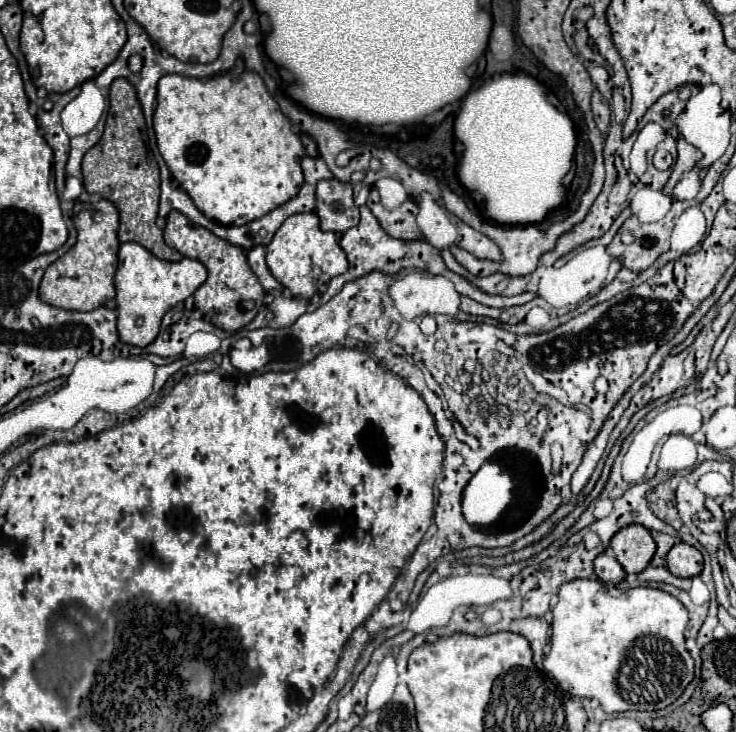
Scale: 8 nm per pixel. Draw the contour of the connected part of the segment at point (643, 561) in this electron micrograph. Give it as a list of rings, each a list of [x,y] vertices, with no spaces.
[[[628,525],[626,529],[620,529],[612,537],[610,547],[626,573],[644,571],[656,553],[656,543],[650,531],[642,525]]]

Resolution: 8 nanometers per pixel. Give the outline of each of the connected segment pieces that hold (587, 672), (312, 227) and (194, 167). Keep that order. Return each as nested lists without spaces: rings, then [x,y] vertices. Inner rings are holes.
[[[578,579],[562,585],[552,615],[552,649],[544,657],[544,671],[550,673],[564,691],[578,697],[598,699],[606,713],[666,709],[694,679],[694,659],[684,645],[688,613],[670,593],[650,587],[624,591],[610,583]]]
[[[298,213],[288,217],[266,247],[266,263],[272,275],[290,289],[292,295],[304,299],[310,299],[320,285],[326,285],[332,277],[346,273],[348,269],[348,259],[340,249],[336,235],[320,229],[316,213]]]
[[[244,71],[238,79],[230,73],[208,79],[164,75],[158,81],[154,133],[158,151],[172,177],[208,219],[222,225],[246,225],[264,217],[272,209],[290,201],[304,183],[300,169],[304,147],[300,137],[292,131],[292,123],[284,117],[278,103],[268,93],[262,77],[254,71]]]

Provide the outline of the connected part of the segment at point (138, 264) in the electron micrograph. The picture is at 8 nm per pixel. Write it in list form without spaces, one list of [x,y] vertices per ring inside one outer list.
[[[122,243],[118,249],[116,285],[116,311],[118,311],[118,335],[122,343],[136,347],[150,345],[160,329],[160,321],[166,311],[176,303],[190,297],[206,281],[206,267],[194,259],[162,261],[138,243]]]

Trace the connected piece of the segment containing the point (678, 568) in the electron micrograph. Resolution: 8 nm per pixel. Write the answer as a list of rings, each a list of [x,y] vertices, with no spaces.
[[[684,541],[676,543],[670,549],[666,561],[670,573],[676,577],[696,577],[702,571],[702,553]]]

